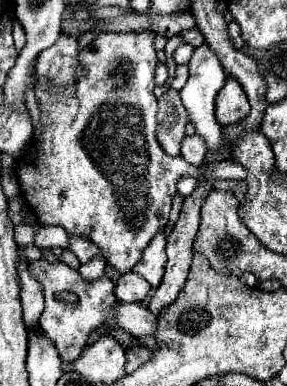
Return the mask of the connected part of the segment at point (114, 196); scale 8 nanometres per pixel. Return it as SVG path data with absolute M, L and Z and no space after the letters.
M103 32L91 42L91 46L85 46L79 52L79 68L69 84L57 92L45 92L51 82L37 84L35 98L41 110L41 120L33 134L31 146L17 160L17 182L21 196L33 208L35 220L41 226L63 226L67 234L91 240L101 250L107 264L121 274L133 270L151 238L155 238L155 234L167 226L171 200L177 194L179 178L245 180L247 177L247 170L235 161L218 162L212 169L204 165L197 168L183 162L181 156L171 158L163 152L155 140L157 98L153 88L157 54L153 48L153 38L153 32Z

